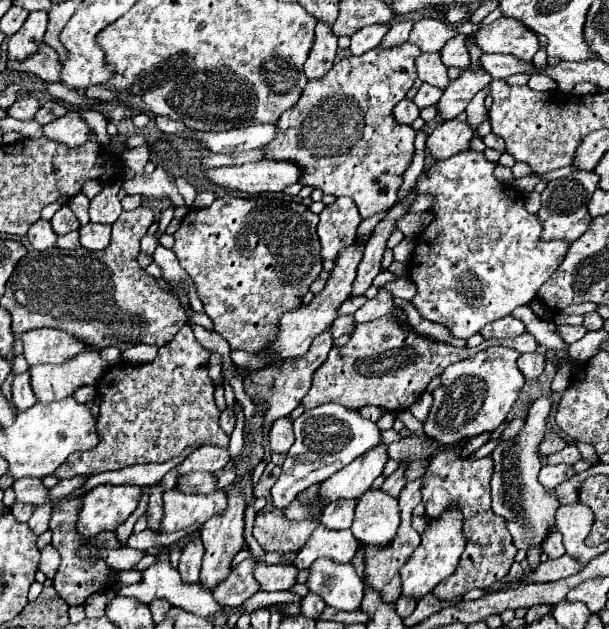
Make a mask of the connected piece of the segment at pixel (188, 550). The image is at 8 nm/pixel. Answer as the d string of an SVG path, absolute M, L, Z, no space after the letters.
M194 534L192 540L188 544L184 544L182 548L182 556L178 562L178 570L184 582L198 582L198 574L200 574L200 566L202 566L202 554L204 554L204 546L202 546L202 538L200 534Z

